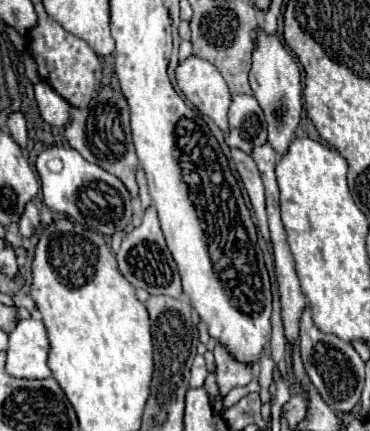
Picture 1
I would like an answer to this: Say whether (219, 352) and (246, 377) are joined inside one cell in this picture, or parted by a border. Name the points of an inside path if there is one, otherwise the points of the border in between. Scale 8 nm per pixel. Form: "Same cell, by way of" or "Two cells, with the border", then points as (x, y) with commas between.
Same cell, by way of (234, 367)

